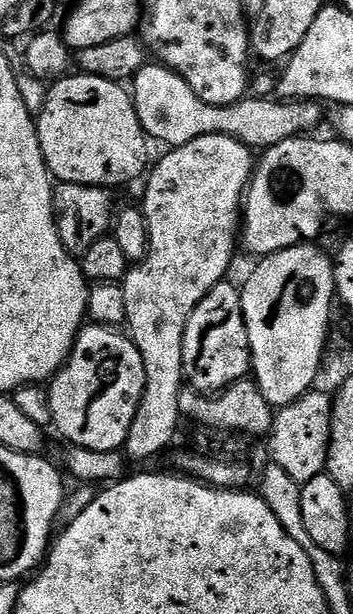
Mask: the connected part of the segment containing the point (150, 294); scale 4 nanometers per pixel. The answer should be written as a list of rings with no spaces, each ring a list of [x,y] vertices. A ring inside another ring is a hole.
[[[214,133],[208,134],[207,136],[193,138],[193,140],[188,142],[186,145],[171,147],[166,153],[168,153],[167,156],[162,156],[159,158],[158,165],[156,165],[155,168],[153,165],[153,167],[149,169],[148,175],[145,177],[144,180],[144,185],[146,184],[146,193],[143,194],[142,201],[140,201],[142,213],[146,215],[146,225],[148,226],[148,242],[150,243],[150,245],[148,246],[148,250],[146,251],[146,256],[142,260],[137,261],[137,263],[135,263],[133,267],[131,267],[130,271],[126,273],[125,280],[121,281],[122,289],[124,290],[124,306],[126,307],[125,327],[128,329],[128,335],[130,339],[133,340],[134,345],[136,345],[140,350],[140,354],[142,355],[142,361],[144,362],[144,378],[146,379],[144,394],[140,398],[140,406],[136,410],[136,418],[132,418],[132,430],[128,430],[128,438],[126,439],[124,445],[125,455],[129,457],[131,461],[150,460],[153,458],[153,456],[160,455],[161,452],[164,451],[165,448],[173,442],[174,435],[176,435],[178,432],[178,424],[181,425],[183,423],[182,415],[180,414],[180,394],[182,393],[182,389],[184,387],[184,377],[186,374],[186,371],[184,370],[184,330],[188,330],[188,318],[192,318],[192,310],[196,310],[196,306],[200,306],[200,302],[204,302],[204,298],[206,297],[206,295],[209,294],[212,289],[215,288],[215,286],[223,283],[223,281],[227,279],[226,271],[229,270],[230,263],[232,263],[234,260],[234,247],[239,247],[240,244],[240,225],[242,222],[242,205],[244,203],[244,197],[246,195],[247,188],[250,187],[250,179],[253,178],[254,169],[256,167],[256,156],[252,149],[248,145],[245,145],[244,142],[238,141],[236,137],[225,136],[223,133]]]

